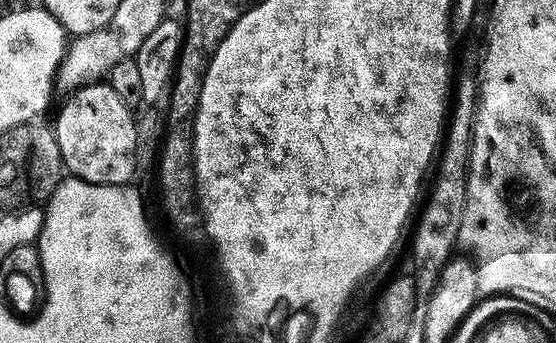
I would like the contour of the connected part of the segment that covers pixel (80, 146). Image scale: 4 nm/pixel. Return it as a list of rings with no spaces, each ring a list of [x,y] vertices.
[[[107,82],[84,84],[81,88],[69,91],[67,96],[68,101],[61,106],[60,113],[54,119],[54,131],[65,169],[77,180],[95,184],[128,184],[131,176],[138,172],[135,156],[137,117],[132,116],[133,109],[122,102],[122,98],[118,98],[112,85]]]

